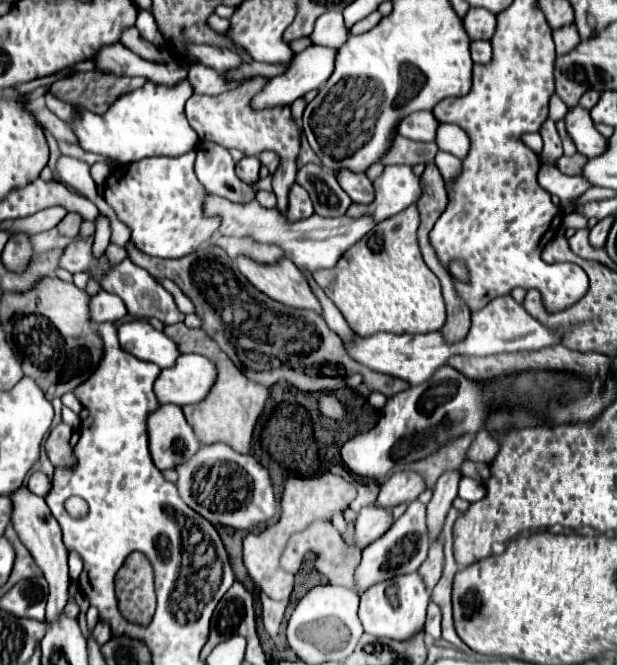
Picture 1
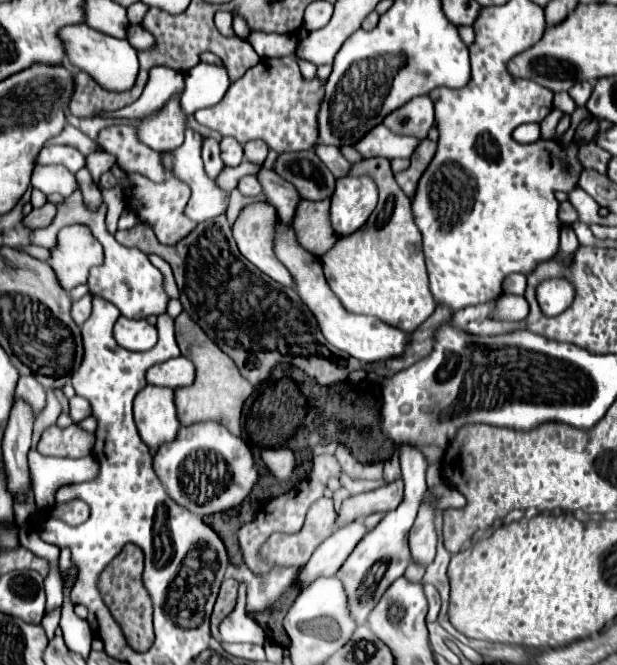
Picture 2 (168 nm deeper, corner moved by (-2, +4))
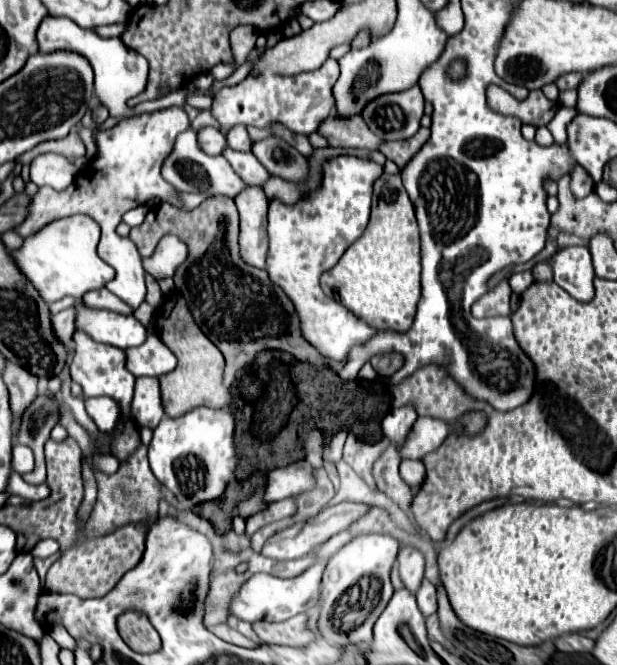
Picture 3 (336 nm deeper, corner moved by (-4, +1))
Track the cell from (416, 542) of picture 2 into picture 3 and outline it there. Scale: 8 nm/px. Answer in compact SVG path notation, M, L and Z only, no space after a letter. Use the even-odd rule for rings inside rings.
M404 547L404 549L400 549L400 553L396 557L396 565L398 565L398 573L400 573L404 587L410 593L416 593L420 589L422 579L424 579L424 557L422 557L422 553L418 549Z

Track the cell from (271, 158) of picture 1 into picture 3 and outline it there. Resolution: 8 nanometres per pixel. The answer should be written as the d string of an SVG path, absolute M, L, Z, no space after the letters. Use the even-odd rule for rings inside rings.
M236 125L236 127L228 129L226 141L228 141L228 147L238 149L238 151L250 151L250 145L252 145L252 139L244 125Z

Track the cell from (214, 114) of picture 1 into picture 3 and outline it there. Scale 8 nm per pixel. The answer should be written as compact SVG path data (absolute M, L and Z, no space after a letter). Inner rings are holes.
M326 59L324 65L310 73L298 73L290 77L282 77L276 73L262 73L258 77L246 77L242 83L234 87L224 87L214 97L212 113L220 121L222 131L230 129L232 125L258 125L268 129L268 123L278 121L286 125L294 133L314 133L326 117L334 113L336 101L332 101L332 87L338 79L338 61Z

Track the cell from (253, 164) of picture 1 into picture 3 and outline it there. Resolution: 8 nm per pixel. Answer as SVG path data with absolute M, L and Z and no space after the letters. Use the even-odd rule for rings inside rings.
M214 127L198 129L198 141L200 141L200 147L204 149L204 153L208 153L208 155L220 155L222 149L226 147L226 137L222 135L222 131L218 131Z

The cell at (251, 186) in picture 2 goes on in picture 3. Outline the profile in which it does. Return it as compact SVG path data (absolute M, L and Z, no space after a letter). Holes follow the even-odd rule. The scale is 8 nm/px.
M188 129L188 131L180 133L180 137L176 137L172 153L168 153L168 157L164 159L162 177L172 187L176 187L178 191L184 191L184 193L204 193L208 197L214 197L214 195L236 197L246 187L246 183L234 173L234 169L228 165L228 161L222 155L220 157L212 157L212 155L206 155L198 147L194 129Z

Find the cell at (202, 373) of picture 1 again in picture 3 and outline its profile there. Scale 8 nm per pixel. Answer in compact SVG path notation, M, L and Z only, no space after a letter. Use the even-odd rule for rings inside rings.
M148 329L148 341L144 345L124 349L124 353L128 371L136 377L160 377L176 367L176 357L152 329Z

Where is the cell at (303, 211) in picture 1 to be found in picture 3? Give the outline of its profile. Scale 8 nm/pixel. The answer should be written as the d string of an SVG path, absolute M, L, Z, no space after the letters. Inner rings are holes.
M224 149L222 153L228 163L232 165L232 169L240 175L240 179L248 185L264 185L264 181L268 179L268 171L260 165L260 161L252 155L252 153L240 153L234 149Z

